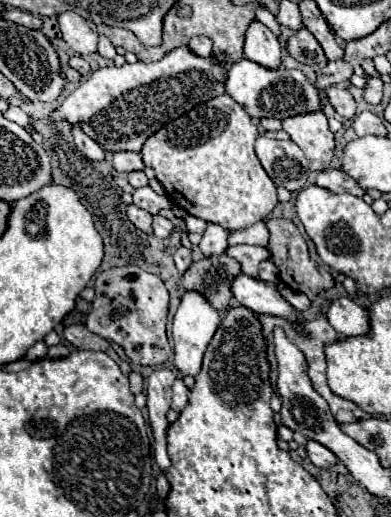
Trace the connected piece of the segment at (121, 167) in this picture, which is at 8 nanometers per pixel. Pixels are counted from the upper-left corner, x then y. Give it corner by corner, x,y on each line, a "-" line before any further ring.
117,151
113,155
113,167
117,171
123,171
123,173
129,173
129,171
137,171
137,169
143,169
143,161
141,161
141,155
135,153
135,151

